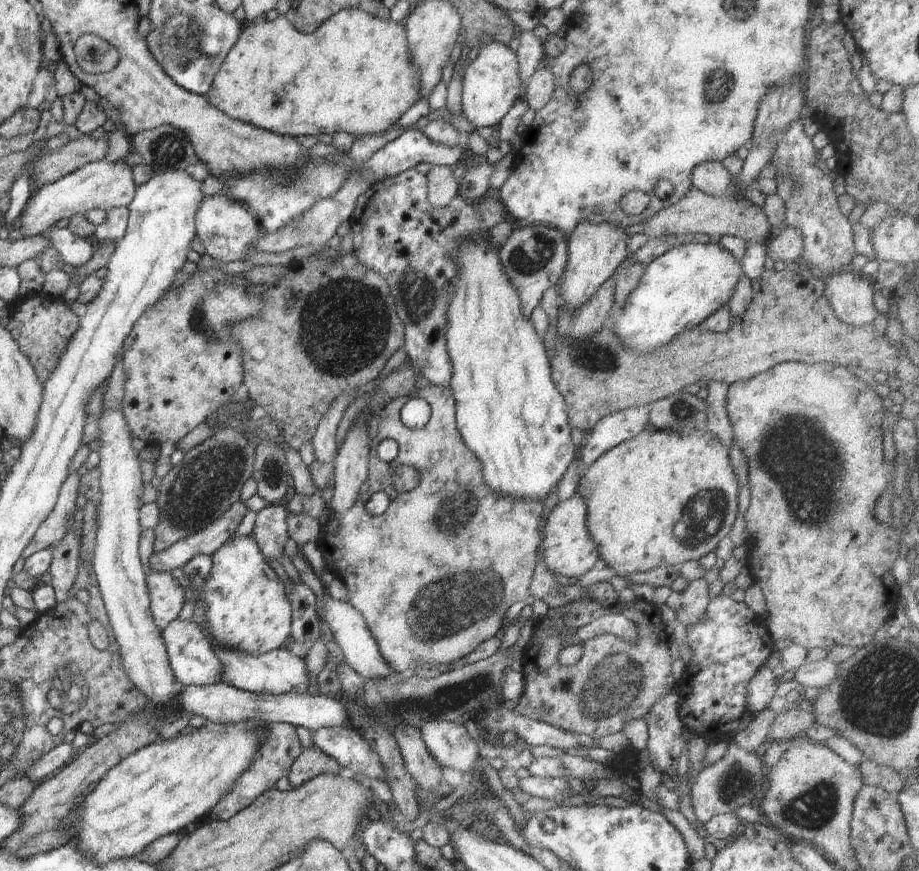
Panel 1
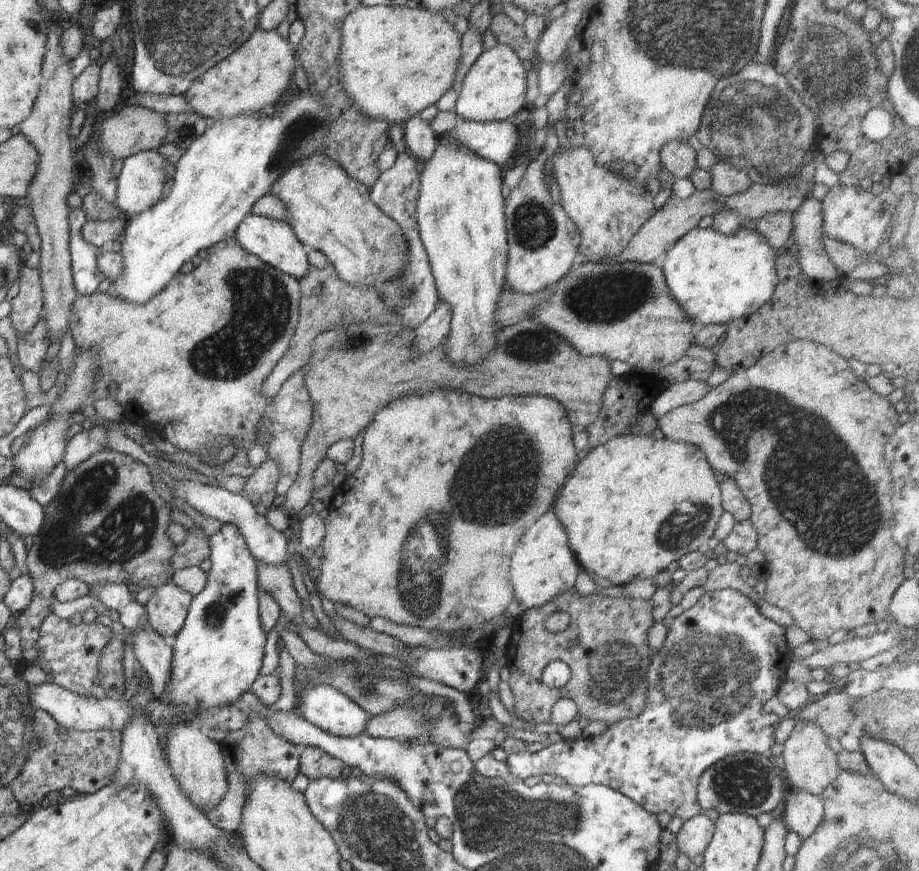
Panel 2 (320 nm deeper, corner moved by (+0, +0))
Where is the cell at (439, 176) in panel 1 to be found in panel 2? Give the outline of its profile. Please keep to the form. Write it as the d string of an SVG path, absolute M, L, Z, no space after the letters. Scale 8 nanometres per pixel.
M414 115L407 118L402 123L404 129L404 137L406 138L406 144L409 151L412 152L412 157L416 160L417 166L421 172L423 164L432 158L434 149L437 145L438 136L432 131L420 115Z

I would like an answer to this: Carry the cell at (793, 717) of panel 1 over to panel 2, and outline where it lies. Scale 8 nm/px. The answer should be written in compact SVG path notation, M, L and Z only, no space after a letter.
M846 692L830 693L808 703L799 712L799 720L815 724L828 738L844 736L856 717L854 700Z

